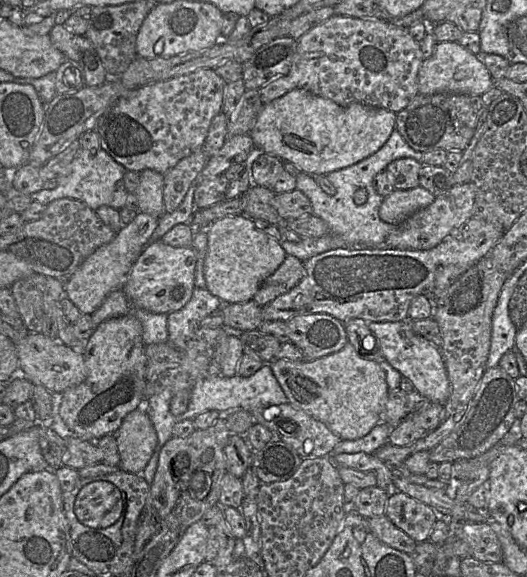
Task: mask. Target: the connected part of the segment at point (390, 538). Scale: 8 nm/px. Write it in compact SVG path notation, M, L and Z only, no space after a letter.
M386 515L367 519L367 529L382 543L401 552L411 554L416 542L396 527Z

